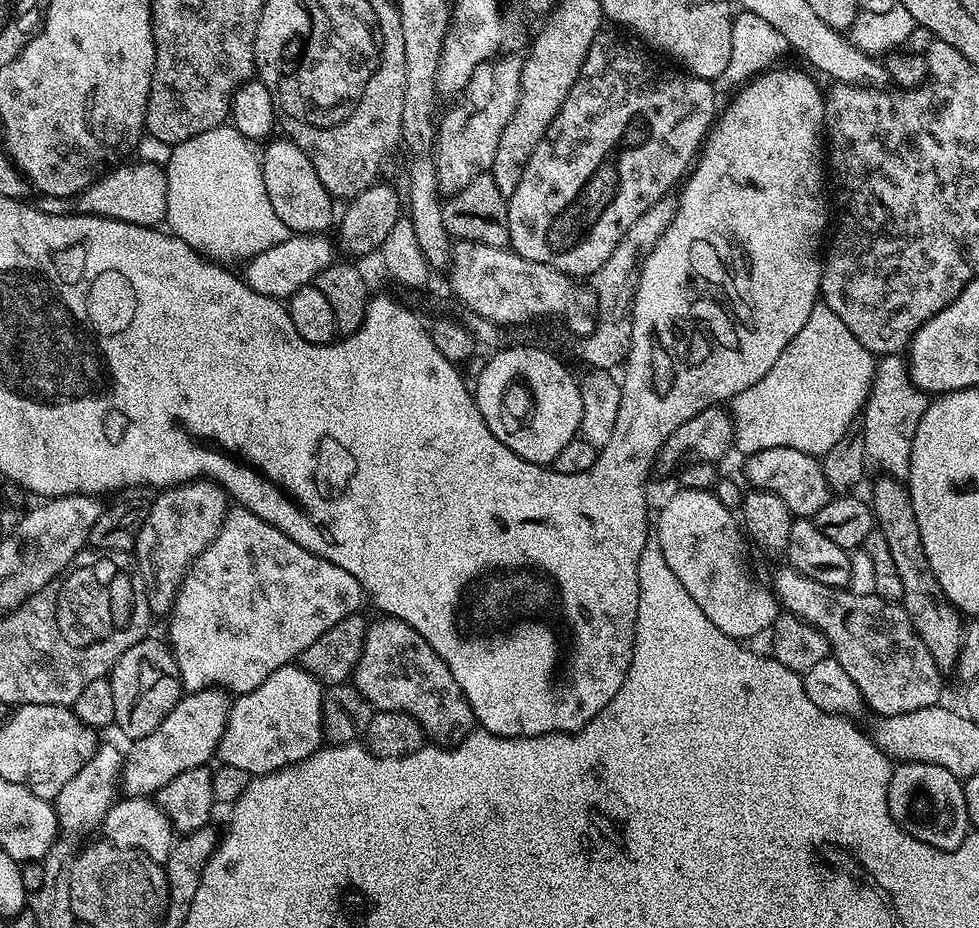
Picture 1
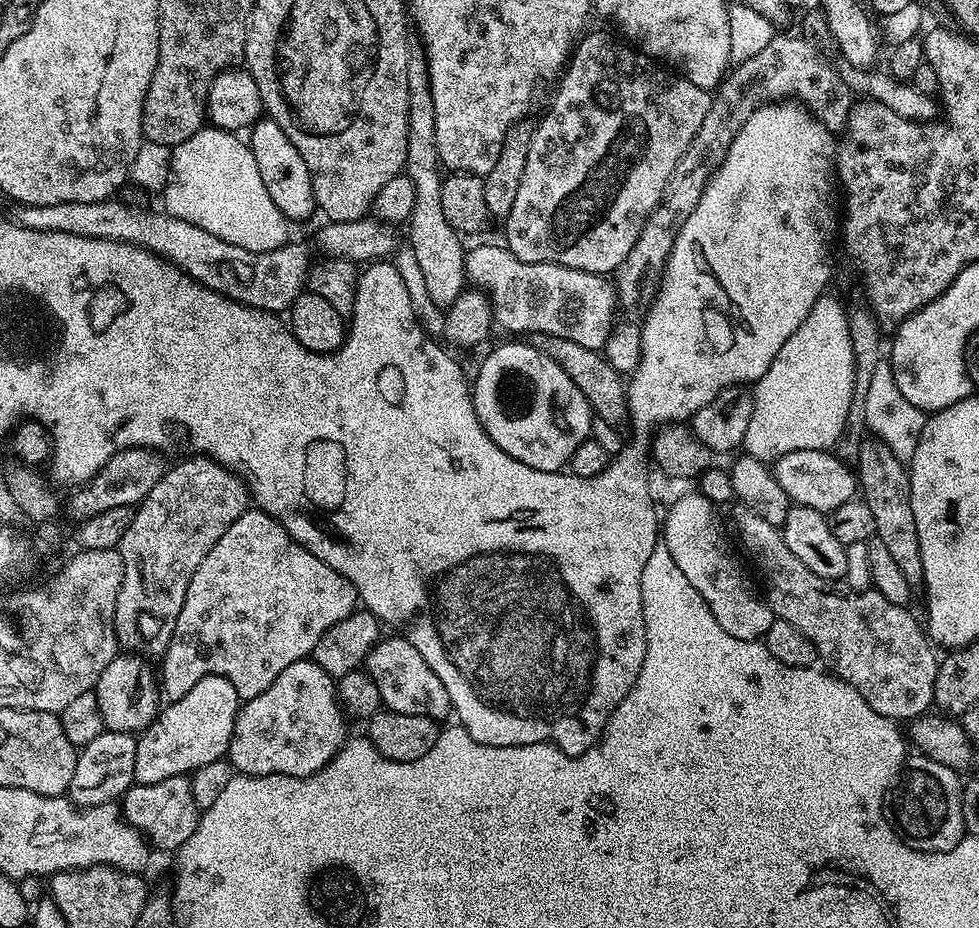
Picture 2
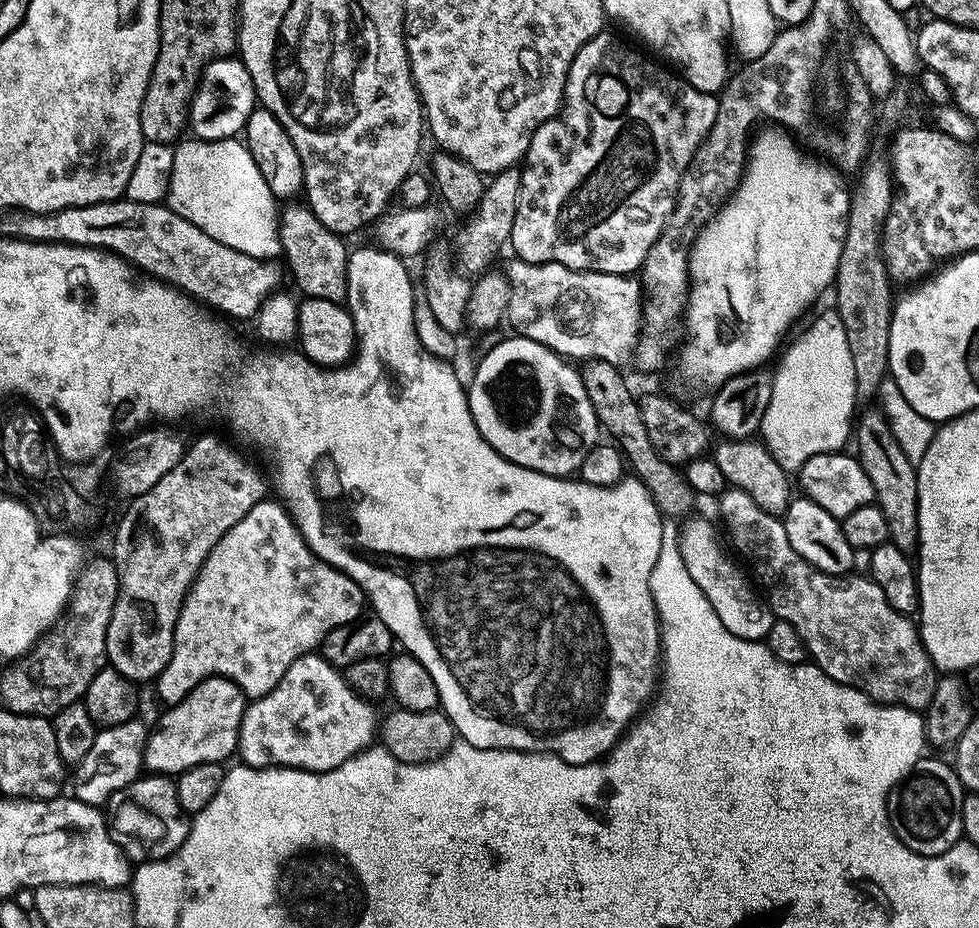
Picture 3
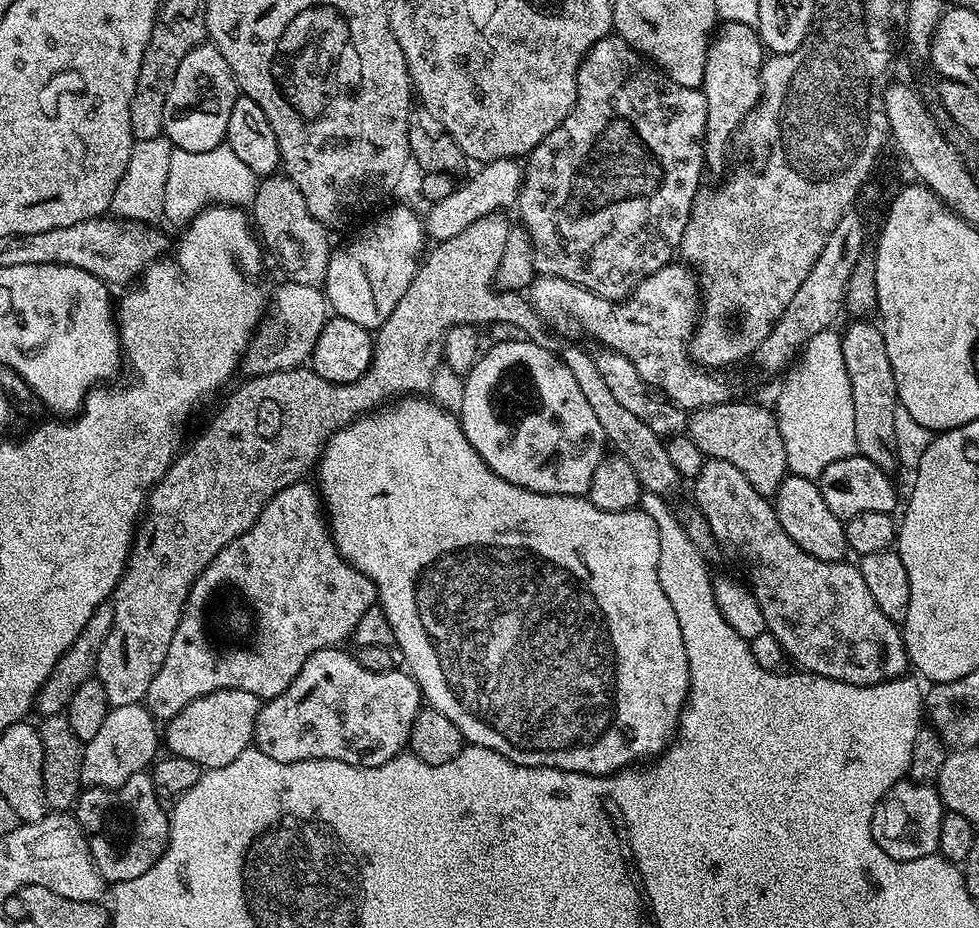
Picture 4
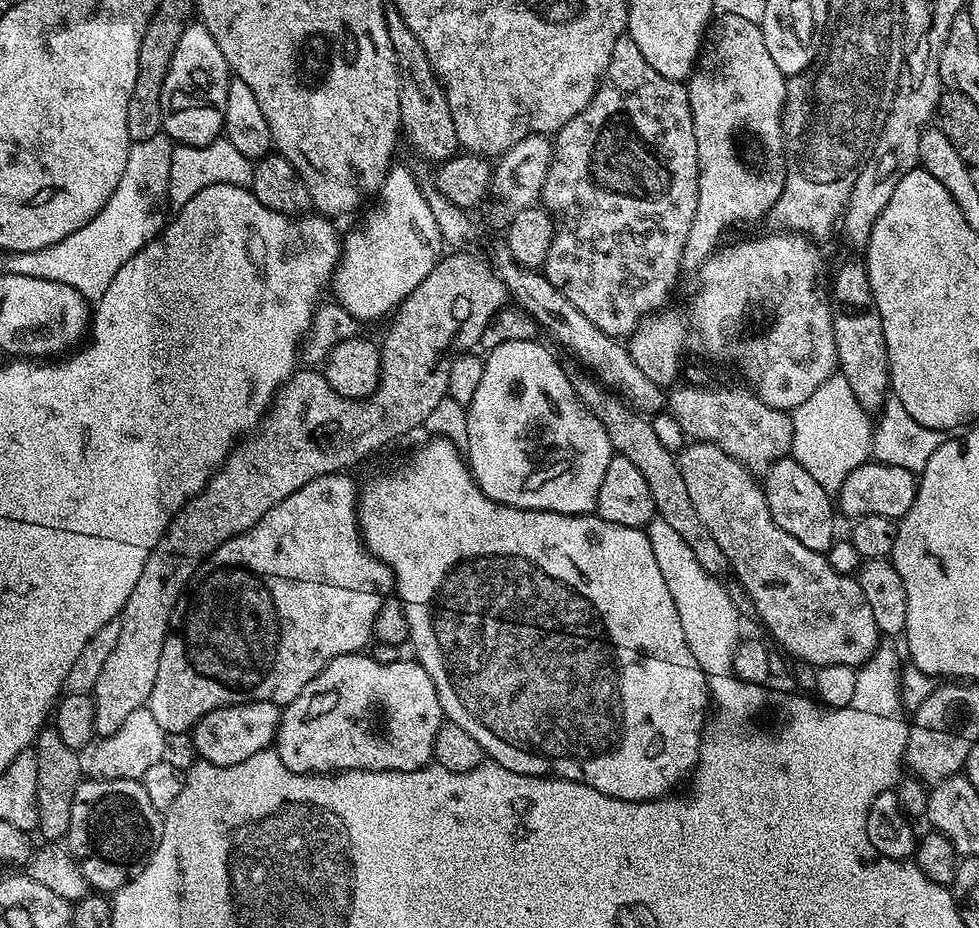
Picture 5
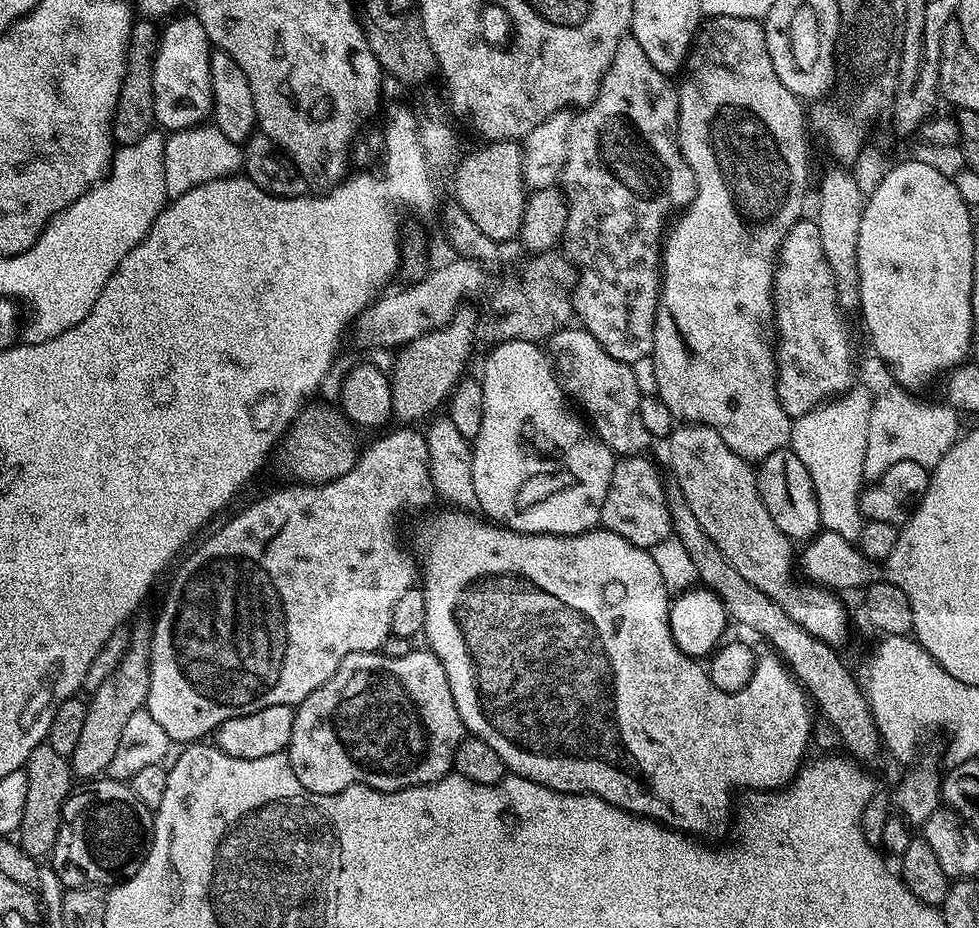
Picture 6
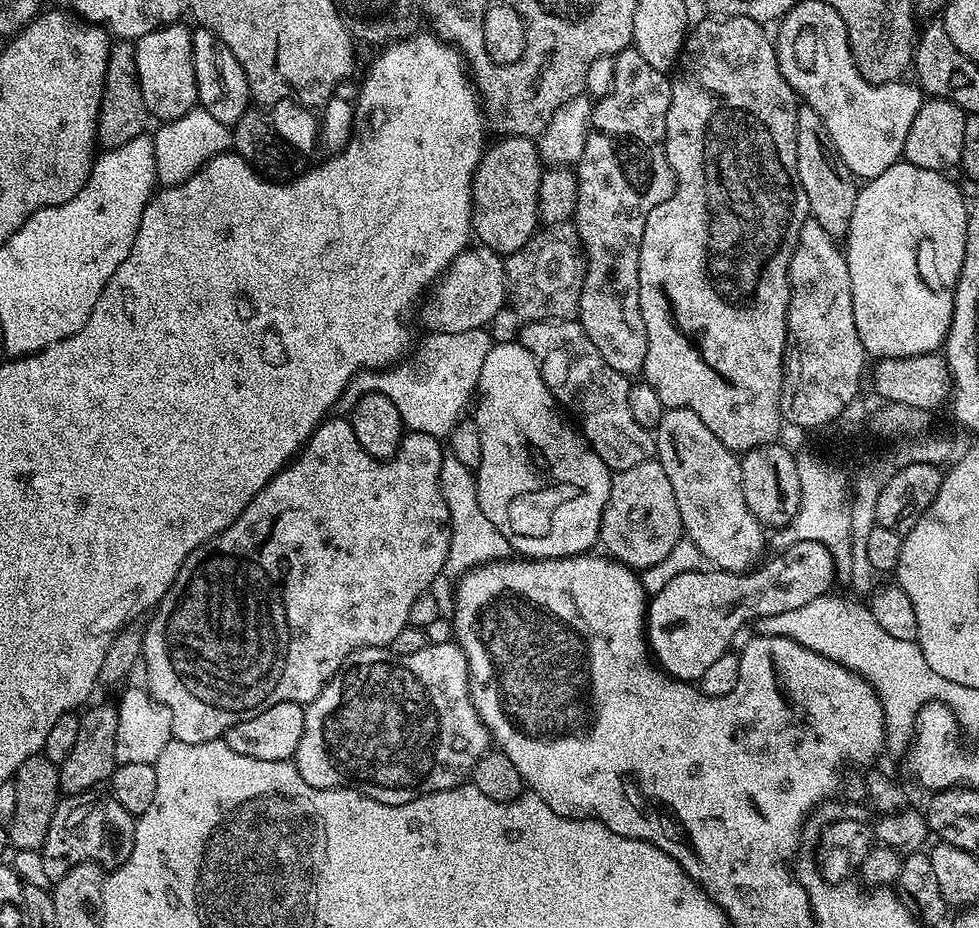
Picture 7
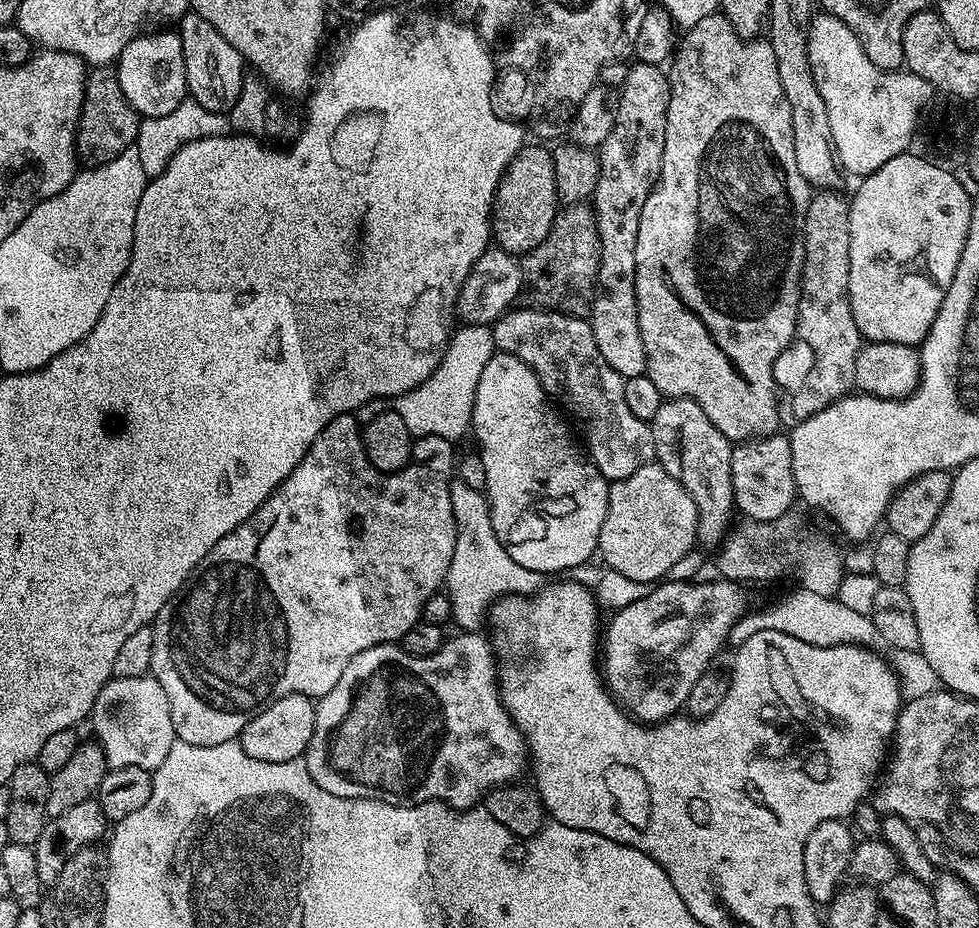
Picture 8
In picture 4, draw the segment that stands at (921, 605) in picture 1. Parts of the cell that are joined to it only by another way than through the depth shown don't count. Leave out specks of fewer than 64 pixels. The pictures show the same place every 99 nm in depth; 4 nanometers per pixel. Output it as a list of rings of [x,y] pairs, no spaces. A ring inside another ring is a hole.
[[[852,322],[848,329],[843,329],[840,341],[842,342],[842,354],[846,358],[846,374],[850,374],[850,386],[852,387],[852,401],[854,402],[854,436],[859,455],[870,458],[874,466],[882,471],[892,474],[898,468],[896,458],[896,439],[894,438],[894,414],[898,407],[896,399],[896,383],[894,382],[894,370],[890,370],[890,358],[886,354],[886,342],[883,331],[875,323]]]

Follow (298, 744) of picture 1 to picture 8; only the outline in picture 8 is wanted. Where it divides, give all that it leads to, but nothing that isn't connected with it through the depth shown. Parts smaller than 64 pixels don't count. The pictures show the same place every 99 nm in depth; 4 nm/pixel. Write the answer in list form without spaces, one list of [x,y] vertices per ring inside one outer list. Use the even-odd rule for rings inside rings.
[[[464,630],[453,638],[445,639],[444,645],[434,654],[426,658],[414,658],[404,652],[403,647],[396,644],[379,644],[370,650],[362,650],[346,662],[346,670],[342,670],[342,678],[334,685],[330,694],[319,697],[316,704],[316,721],[314,734],[308,743],[308,750],[302,759],[310,770],[310,778],[327,790],[330,794],[338,794],[338,798],[362,798],[363,800],[385,800],[387,804],[421,804],[427,800],[441,800],[457,810],[475,808],[493,788],[519,781],[520,776],[530,764],[526,738],[518,730],[518,726],[510,718],[500,700],[498,687],[498,661],[494,649],[487,639],[484,640],[472,630]]]

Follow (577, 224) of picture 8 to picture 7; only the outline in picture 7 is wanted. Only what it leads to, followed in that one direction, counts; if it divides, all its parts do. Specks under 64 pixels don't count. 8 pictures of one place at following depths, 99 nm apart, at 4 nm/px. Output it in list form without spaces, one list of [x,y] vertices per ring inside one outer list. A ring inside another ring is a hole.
[[[575,223],[544,224],[528,239],[526,246],[507,253],[503,262],[506,303],[492,319],[493,341],[512,342],[526,324],[539,320],[571,320],[579,313],[582,276],[579,271],[572,271],[583,269],[586,257]]]

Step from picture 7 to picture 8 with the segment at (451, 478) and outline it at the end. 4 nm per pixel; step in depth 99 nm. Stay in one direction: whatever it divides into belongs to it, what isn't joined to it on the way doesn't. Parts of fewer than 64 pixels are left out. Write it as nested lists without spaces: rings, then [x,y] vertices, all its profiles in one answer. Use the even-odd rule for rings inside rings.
[[[459,478],[450,483],[450,506],[454,510],[456,541],[454,558],[450,558],[450,570],[446,591],[452,603],[452,620],[460,630],[476,630],[486,620],[486,613],[501,596],[531,596],[546,583],[543,572],[526,570],[518,566],[502,546],[498,534],[494,534],[492,512],[488,508],[488,497],[484,492],[466,486]]]

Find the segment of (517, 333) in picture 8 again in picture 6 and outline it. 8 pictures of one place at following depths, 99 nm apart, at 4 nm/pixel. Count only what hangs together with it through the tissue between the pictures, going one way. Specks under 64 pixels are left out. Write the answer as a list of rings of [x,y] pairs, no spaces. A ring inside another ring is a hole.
[[[583,326],[572,327],[559,328],[546,344],[565,396],[575,403],[577,400],[584,407],[583,415],[592,431],[617,457],[647,453],[650,437],[646,426],[642,426],[642,414],[638,414],[642,389],[636,381],[637,369],[631,364],[618,362],[618,358],[610,358],[598,338],[594,338],[594,334],[587,332]]]

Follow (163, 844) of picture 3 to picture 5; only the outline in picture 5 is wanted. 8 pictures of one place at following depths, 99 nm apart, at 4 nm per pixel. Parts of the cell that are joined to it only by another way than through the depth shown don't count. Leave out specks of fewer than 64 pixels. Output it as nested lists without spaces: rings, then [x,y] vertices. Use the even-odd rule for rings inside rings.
[[[84,778],[70,806],[66,847],[78,861],[89,889],[115,894],[125,881],[120,868],[147,861],[163,829],[162,813],[154,810],[141,781]]]

